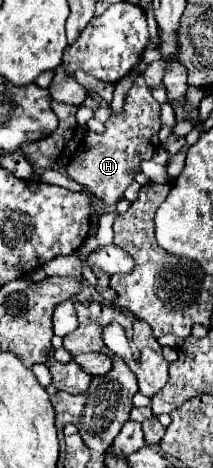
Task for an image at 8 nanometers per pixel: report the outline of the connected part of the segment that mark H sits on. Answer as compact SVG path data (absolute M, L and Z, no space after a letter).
M139 75L125 95L123 111L119 115L111 115L105 121L103 133L89 131L85 135L83 145L79 145L79 151L65 165L65 173L73 181L87 187L93 197L103 201L103 205L113 205L123 199L123 191L135 181L133 175L141 171L141 161L151 159L153 153L157 151L159 129L161 129L159 103L153 99L145 79Z

